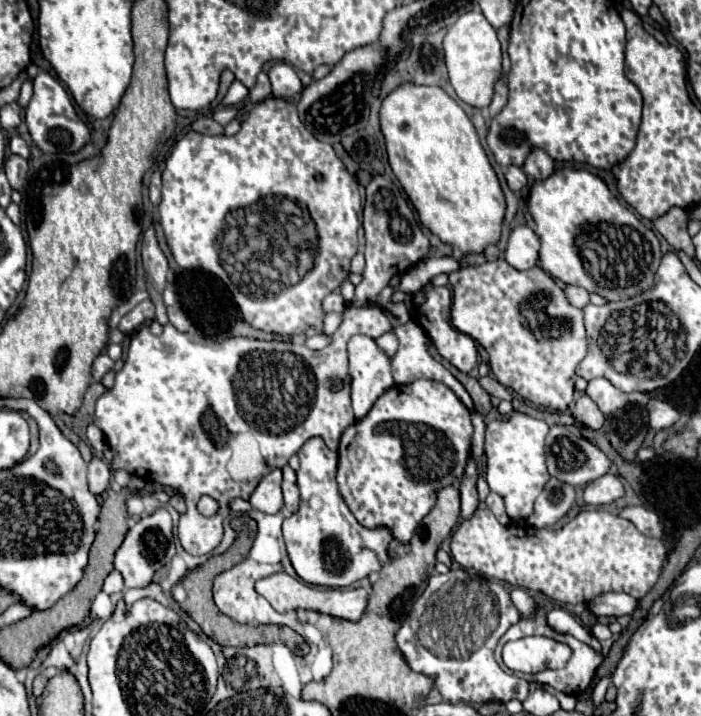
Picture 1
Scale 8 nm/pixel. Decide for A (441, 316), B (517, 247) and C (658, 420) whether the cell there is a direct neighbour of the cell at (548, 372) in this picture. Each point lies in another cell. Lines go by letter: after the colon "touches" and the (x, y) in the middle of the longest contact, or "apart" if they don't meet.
A: touches (451, 319)
B: touches (518, 268)
C: apart

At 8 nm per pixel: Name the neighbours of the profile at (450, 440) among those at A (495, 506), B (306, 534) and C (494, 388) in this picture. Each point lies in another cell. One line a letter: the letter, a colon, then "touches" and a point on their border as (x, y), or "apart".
A: apart
B: touches (341, 493)
C: apart

